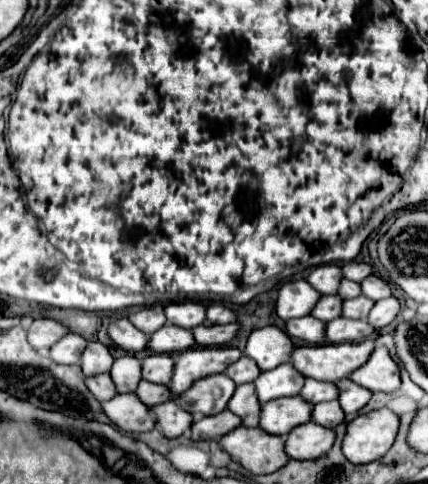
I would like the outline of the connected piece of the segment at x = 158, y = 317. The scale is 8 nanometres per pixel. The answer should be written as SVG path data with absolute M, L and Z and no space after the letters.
M154 303L148 307L142 307L140 311L128 315L128 321L138 327L142 333L154 333L156 329L160 329L166 323L166 317L162 313L162 305Z

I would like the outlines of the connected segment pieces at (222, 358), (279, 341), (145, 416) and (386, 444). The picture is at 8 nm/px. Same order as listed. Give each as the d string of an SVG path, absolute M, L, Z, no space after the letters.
M192 347L176 353L174 373L168 389L172 395L178 395L200 377L224 373L224 369L240 357L242 351L236 347Z
M262 327L250 333L244 355L254 359L260 371L270 371L288 361L294 349L290 337L278 327Z
M134 393L116 395L108 401L100 403L104 413L110 417L114 425L130 433L142 433L154 429L154 417L148 413L148 407L140 403Z
M388 409L358 415L346 425L342 439L342 455L354 463L370 463L380 459L394 443L398 431L398 417Z

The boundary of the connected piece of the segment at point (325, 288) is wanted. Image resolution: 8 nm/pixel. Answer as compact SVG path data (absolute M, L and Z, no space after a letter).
M330 263L330 265L320 265L310 271L306 281L320 293L320 295L334 295L338 291L338 283L342 279L340 267Z

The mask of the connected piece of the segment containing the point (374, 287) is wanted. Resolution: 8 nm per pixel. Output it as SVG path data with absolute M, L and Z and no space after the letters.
M376 275L366 277L366 279L360 283L360 287L362 287L362 295L370 297L372 301L380 301L380 299L392 295L390 285L388 285L386 281L382 281L380 277L376 277Z

